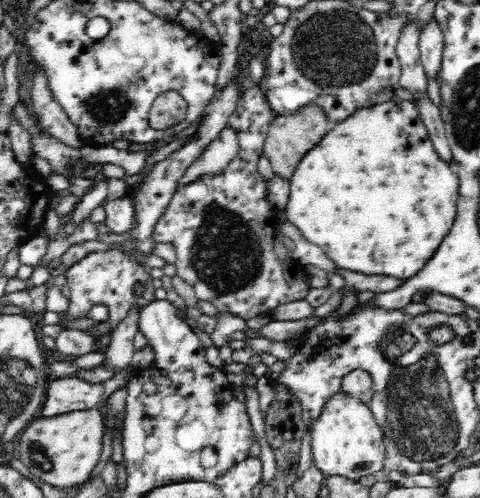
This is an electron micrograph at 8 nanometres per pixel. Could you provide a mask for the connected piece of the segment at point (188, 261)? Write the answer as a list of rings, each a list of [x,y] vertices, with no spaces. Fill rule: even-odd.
[[[254,84],[246,89],[236,105],[236,110],[227,120],[227,126],[236,131],[239,140],[239,151],[236,158],[228,162],[228,166],[222,172],[202,174],[195,182],[179,187],[152,233],[154,244],[158,242],[174,244],[177,253],[176,275],[192,286],[196,298],[209,301],[219,312],[231,312],[246,321],[260,314],[269,314],[274,307],[279,307],[280,304],[305,299],[310,289],[310,286],[304,282],[304,276],[298,276],[298,278],[294,276],[298,274],[295,263],[285,263],[278,260],[274,254],[275,228],[279,225],[279,218],[272,205],[267,202],[265,181],[258,173],[257,166],[275,115],[262,87]],[[244,96],[248,100],[246,106],[242,102]],[[260,98],[264,98],[266,104],[260,104]]]

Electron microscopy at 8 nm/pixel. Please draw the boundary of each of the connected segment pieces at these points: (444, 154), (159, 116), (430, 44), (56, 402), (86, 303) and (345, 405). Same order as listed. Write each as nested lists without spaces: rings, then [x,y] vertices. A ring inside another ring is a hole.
[[[426,95],[418,104],[416,104],[421,115],[421,119],[429,132],[434,150],[440,158],[451,164],[453,154],[450,148],[450,143],[446,137],[445,124],[439,107],[434,105]]]
[[[176,91],[159,94],[149,112],[150,126],[156,130],[169,129],[186,118],[187,104]]]
[[[434,18],[421,30],[419,34],[420,60],[425,73],[439,84],[439,72],[442,70],[444,39],[442,31]]]
[[[75,375],[50,378],[41,416],[50,418],[76,410],[88,410],[102,400],[102,395],[101,383],[78,379]]]
[[[113,245],[113,249],[105,252],[93,252],[87,255],[83,260],[74,264],[74,266],[65,270],[65,278],[69,288],[69,309],[67,312],[74,319],[86,319],[87,313],[96,304],[106,306],[109,310],[109,317],[104,322],[99,322],[97,328],[90,331],[89,334],[100,338],[108,334],[108,331],[114,328],[126,318],[128,310],[132,304],[141,304],[146,306],[155,300],[153,278],[149,274],[150,268],[137,263],[129,255],[129,252],[123,251],[118,245]],[[140,284],[144,288],[142,296],[136,296],[134,286]]]
[[[342,391],[326,403],[323,413],[311,428],[311,452],[314,467],[325,477],[340,476],[355,481],[384,470],[387,455],[383,432],[370,405]]]

